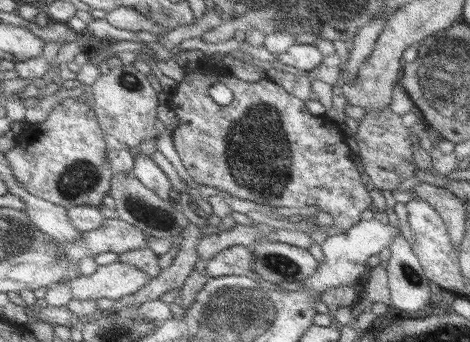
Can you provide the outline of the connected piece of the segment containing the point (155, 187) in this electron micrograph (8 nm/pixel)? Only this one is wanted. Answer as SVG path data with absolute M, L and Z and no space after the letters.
M140 154L136 158L136 170L133 174L161 198L173 201L173 191L176 189L174 183L151 156Z

